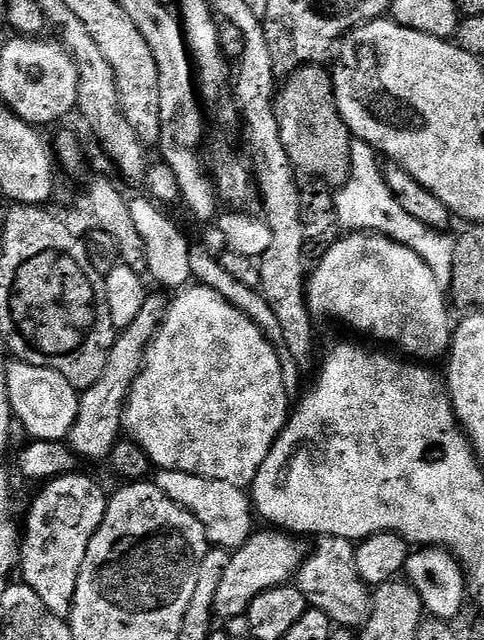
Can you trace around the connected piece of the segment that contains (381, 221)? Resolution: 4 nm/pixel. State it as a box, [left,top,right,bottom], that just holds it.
[335,140,454,277]

